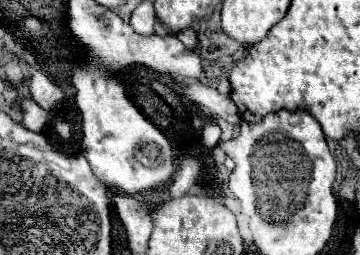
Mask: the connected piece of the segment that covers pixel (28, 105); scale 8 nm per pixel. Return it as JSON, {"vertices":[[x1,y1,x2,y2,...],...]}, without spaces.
{"vertices":[[22,101,22,111,24,111,24,127,30,131,42,131,46,125,48,113,34,101]]}

